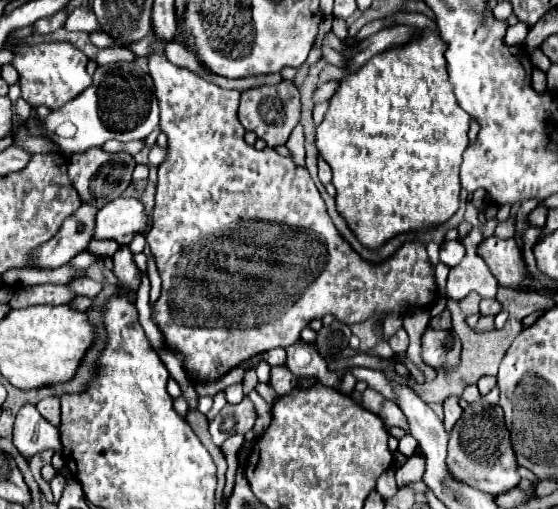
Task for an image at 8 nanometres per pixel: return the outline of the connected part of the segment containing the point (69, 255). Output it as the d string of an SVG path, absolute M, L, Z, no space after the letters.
M82 203L76 209L76 213L62 223L54 239L38 247L34 263L42 269L60 267L64 263L70 263L78 253L86 251L88 243L94 239L96 213L98 213L96 207Z

